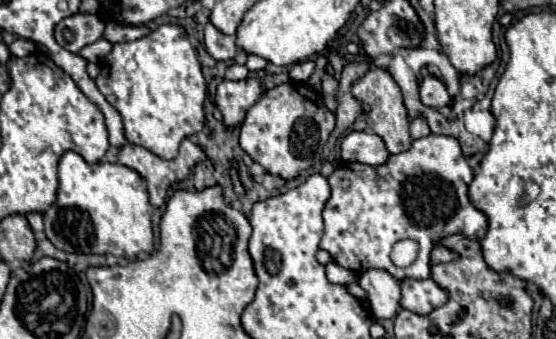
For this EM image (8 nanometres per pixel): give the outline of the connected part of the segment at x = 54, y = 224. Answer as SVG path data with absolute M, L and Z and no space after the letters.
M65 152L59 160L59 192L57 192L57 202L43 214L43 222L45 222L45 236L63 252L77 252L77 254L113 254L113 256L121 256L121 258L137 258L141 252L151 254L153 252L153 230L151 230L151 214L149 214L149 194L147 194L147 184L145 180L135 172L129 170L127 166L121 166L117 162L105 162L105 164L87 164L79 154L75 152Z

